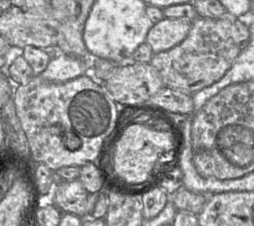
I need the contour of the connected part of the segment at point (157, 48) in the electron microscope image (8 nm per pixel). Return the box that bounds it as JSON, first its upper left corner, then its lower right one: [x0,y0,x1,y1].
[146,18,193,53]

